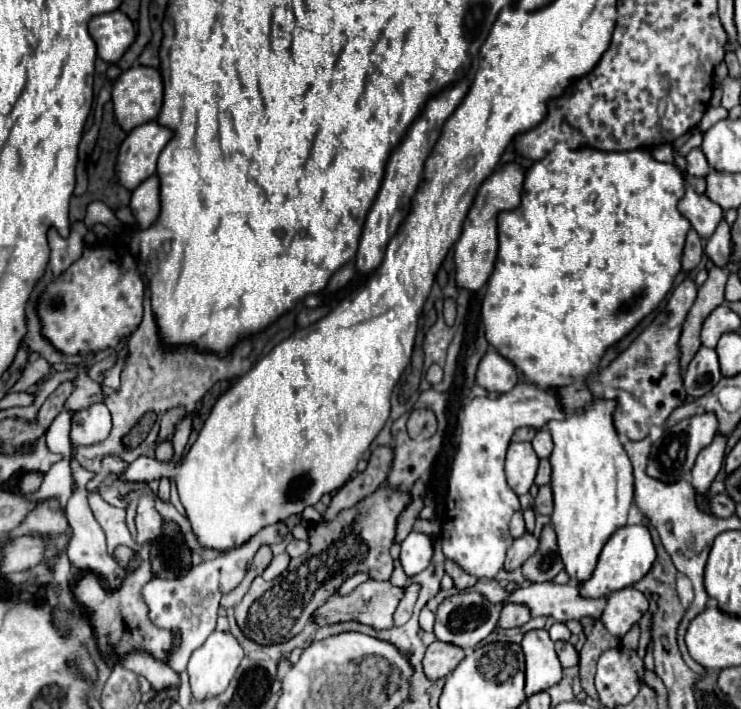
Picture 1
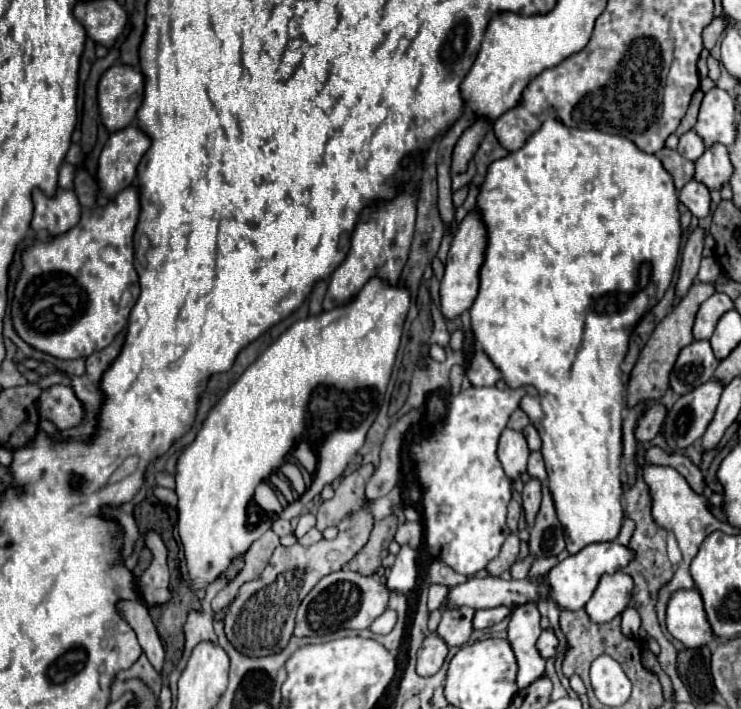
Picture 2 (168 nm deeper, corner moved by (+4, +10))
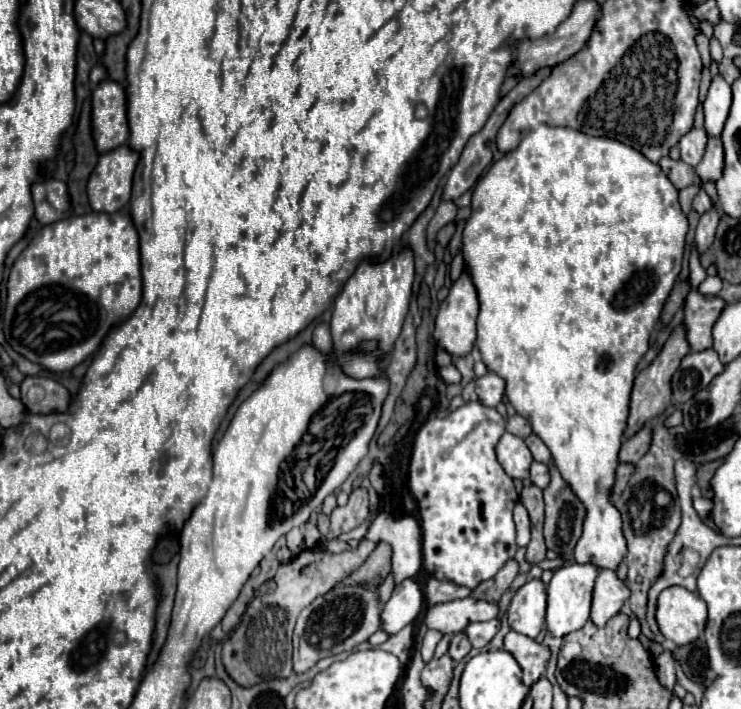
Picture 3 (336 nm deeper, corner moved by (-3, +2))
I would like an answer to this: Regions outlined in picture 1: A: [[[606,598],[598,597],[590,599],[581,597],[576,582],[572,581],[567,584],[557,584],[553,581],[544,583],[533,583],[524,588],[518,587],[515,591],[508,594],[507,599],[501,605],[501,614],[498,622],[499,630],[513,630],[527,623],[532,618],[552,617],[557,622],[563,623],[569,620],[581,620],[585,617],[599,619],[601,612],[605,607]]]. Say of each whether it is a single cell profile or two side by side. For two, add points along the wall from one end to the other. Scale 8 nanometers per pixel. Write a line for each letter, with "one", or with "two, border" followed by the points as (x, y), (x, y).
A: two, border (503, 604), (509, 602), (524, 604), (532, 617)

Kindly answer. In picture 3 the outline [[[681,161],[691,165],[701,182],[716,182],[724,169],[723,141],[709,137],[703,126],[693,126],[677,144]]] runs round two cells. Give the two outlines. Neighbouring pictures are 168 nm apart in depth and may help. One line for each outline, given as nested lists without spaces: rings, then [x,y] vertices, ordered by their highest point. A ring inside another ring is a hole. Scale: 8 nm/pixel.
[[[693,126],[685,135],[682,136],[677,144],[680,150],[681,161],[696,167],[704,156],[705,146],[708,142],[708,135],[703,126]]]
[[[709,137],[705,146],[704,156],[700,163],[693,168],[697,179],[701,182],[716,182],[724,169],[723,141],[719,137]]]

